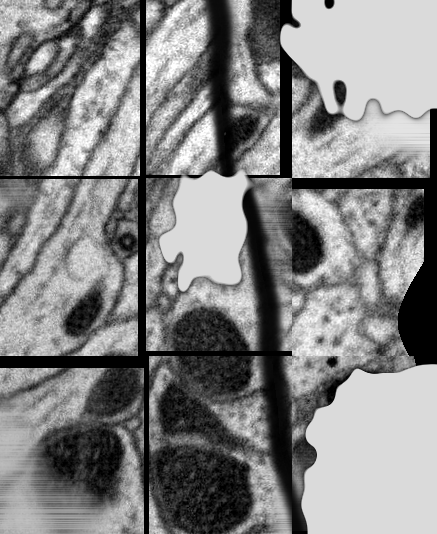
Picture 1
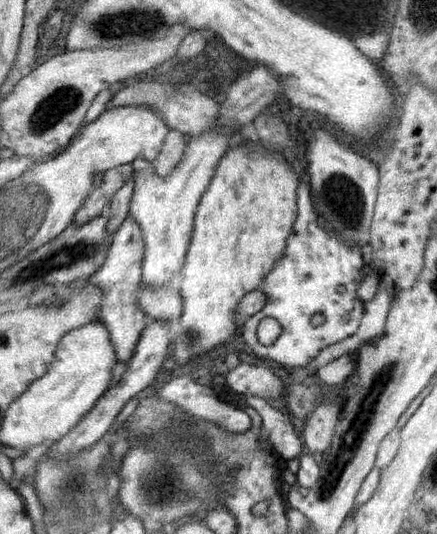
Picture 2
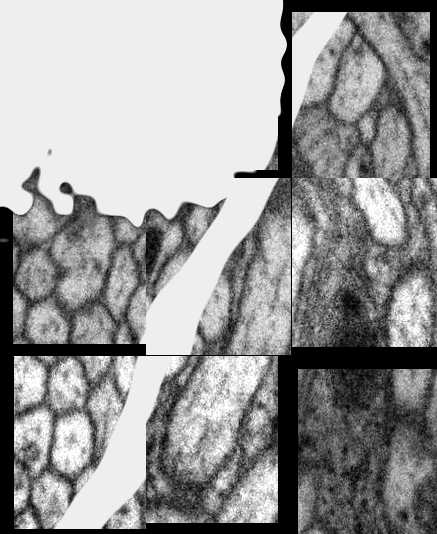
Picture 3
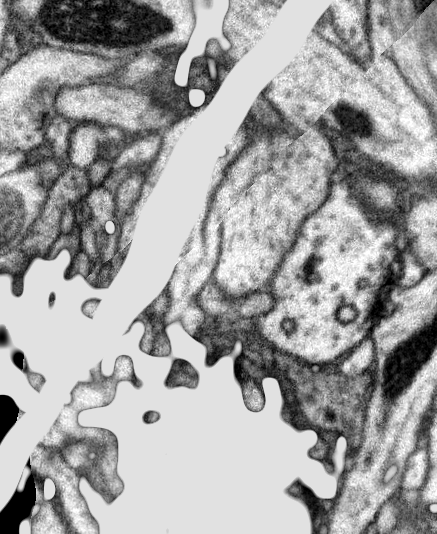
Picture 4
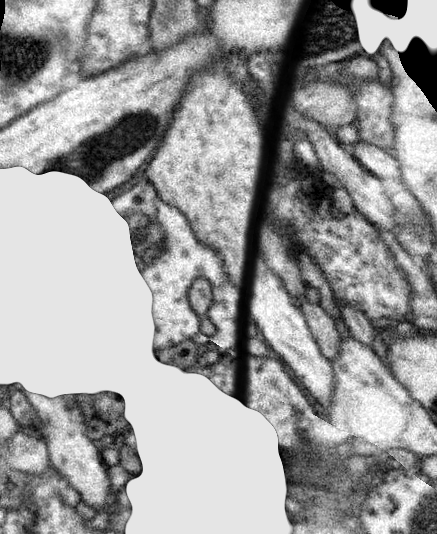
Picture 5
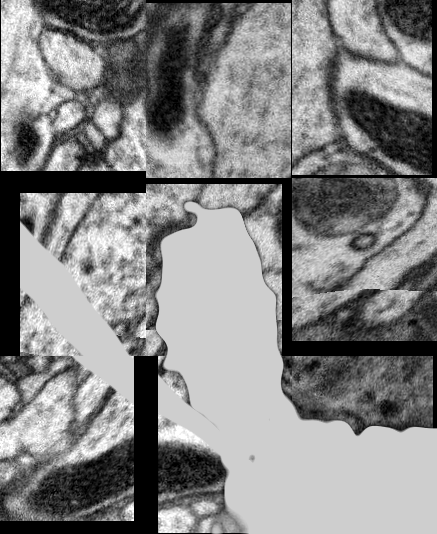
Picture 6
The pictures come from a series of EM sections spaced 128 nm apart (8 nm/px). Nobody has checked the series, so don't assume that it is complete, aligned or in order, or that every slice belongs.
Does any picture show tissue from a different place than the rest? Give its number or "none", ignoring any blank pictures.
3

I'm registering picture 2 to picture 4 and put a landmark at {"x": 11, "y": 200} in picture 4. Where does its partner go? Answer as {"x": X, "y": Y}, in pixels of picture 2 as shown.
{"x": 36, "y": 198}

